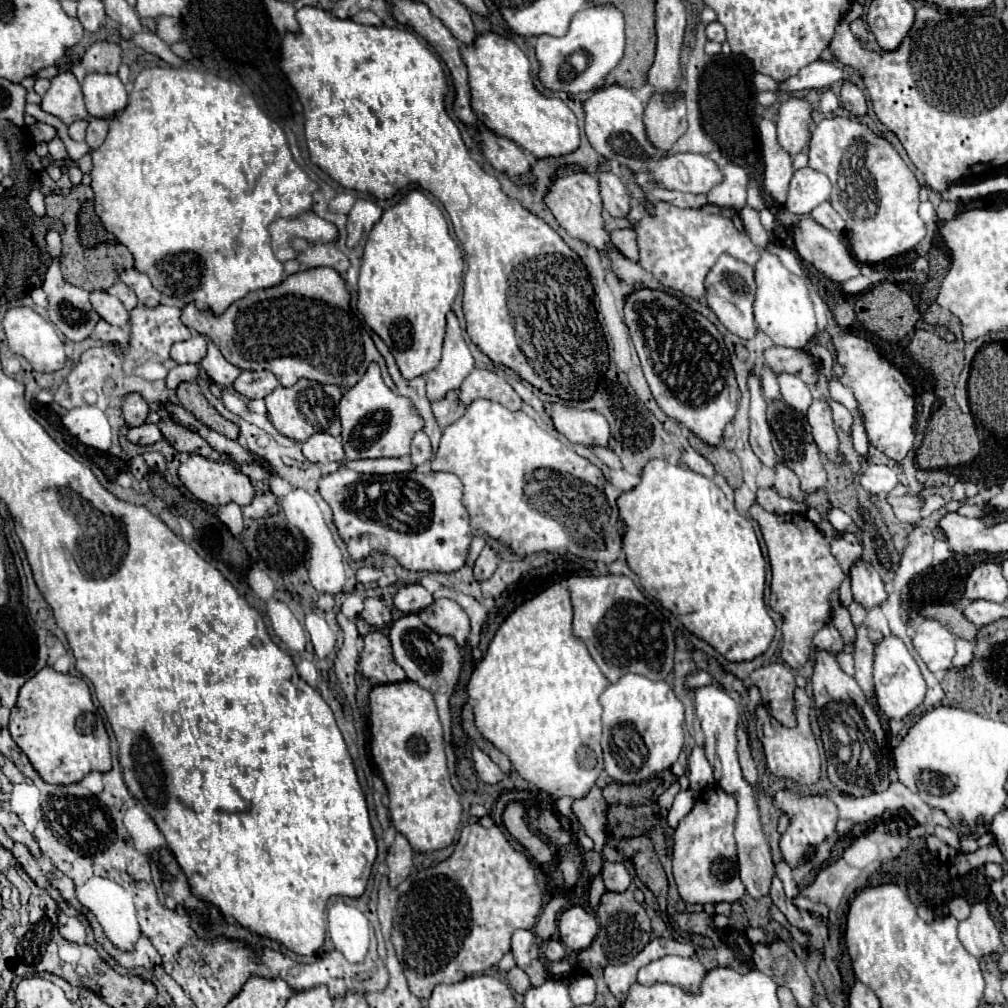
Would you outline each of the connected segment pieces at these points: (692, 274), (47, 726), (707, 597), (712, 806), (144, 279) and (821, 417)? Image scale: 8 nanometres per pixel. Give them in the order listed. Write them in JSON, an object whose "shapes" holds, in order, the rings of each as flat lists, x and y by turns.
{"shapes":[[[648,200,648,202,652,202,652,214,648,214,648,210,644,210,644,206,640,206,640,202,636,202,636,204,632,204,632,210,628,212,626,218,630,220,632,228,636,230,640,266,646,268,648,272,652,272,654,278,658,278,664,286,684,292,692,298,702,298,704,296,704,276,708,274,708,270,714,266,714,262,718,260,718,256,722,252,732,252,732,256,736,256,736,260,746,262,750,266,754,266,758,262,760,252,748,238,736,210,728,210,728,208,718,210,718,206,714,206,714,204,706,204,702,208,676,208,662,200]],[[42,668,36,676,32,676,18,694,18,702,12,708,10,714,10,736,18,744,18,748,28,756,34,770,40,774,40,778,48,784,76,784,86,774,98,770,108,772,110,770,110,740,102,722,102,716,98,714,96,706,90,698,90,688,82,678,60,674,52,668]],[[650,460,642,470,640,484,618,498,618,508,628,526,622,546,626,562,652,598,728,662,750,662,768,650,774,638,774,620,764,604,766,562,752,522,736,512,734,502,724,496,714,480,692,472,688,466]],[[720,786,704,790,692,812,678,824,672,848,672,874,678,894,688,904,720,904,740,902,746,896,736,866,736,798,724,794]],[[128,268,128,270,122,270,122,272,118,274,118,280,124,282,128,288,132,288,132,290,136,292,138,300,140,300,144,306,148,306,148,308,160,306,162,294,152,286,148,274,140,274,138,270]],[[812,400,806,418,808,418,810,426,812,426,812,436,814,436,814,442,818,444,818,448,820,448,820,452,828,460,840,462,838,438,836,438,830,406,824,400]]]}

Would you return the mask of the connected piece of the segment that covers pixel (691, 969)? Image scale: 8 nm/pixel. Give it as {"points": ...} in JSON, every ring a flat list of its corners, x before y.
{"points":[[664,956,644,966,638,972,638,982,644,986,666,982,672,986,680,986,686,994,700,994,704,976,706,976,706,968,700,964,700,960]]}

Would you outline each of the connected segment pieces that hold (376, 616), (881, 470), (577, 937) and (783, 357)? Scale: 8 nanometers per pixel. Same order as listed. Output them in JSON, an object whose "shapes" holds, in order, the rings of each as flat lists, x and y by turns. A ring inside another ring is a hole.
{"shapes":[[[368,598,364,602,364,610,362,610,362,618,374,626,374,628,384,628,388,624,392,624,392,614,390,608,386,608,386,604,380,598]],[[868,464,860,474,860,484,870,494,888,494,898,484,898,474,890,466]],[[574,906,568,910,568,920,560,924,562,944,574,950,584,950,590,946,592,938,598,932,598,920,596,916,580,906]],[[772,346,764,350,764,362,772,368,772,372,790,372,798,378,802,378,806,384,816,382,816,370,812,368,812,358,804,350,794,348,780,348]]]}

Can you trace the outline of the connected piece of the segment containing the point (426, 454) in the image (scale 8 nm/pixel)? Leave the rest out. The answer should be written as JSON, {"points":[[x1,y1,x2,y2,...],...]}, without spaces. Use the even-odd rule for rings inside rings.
{"points":[[416,432,412,438,412,452,410,452,412,464,420,466,426,460,430,460,430,456,432,456,432,446,430,446,428,436,424,432]]}

